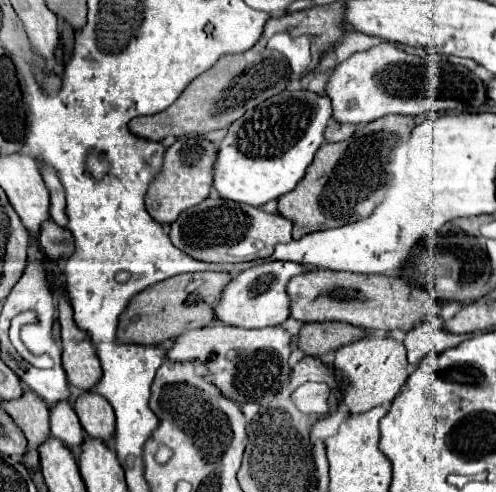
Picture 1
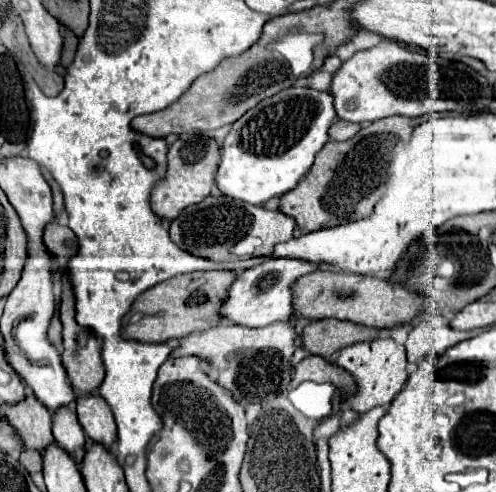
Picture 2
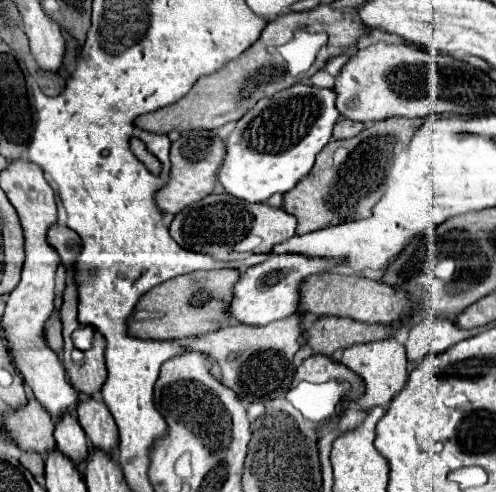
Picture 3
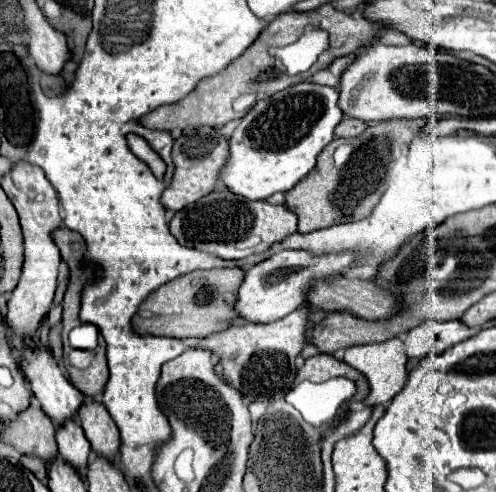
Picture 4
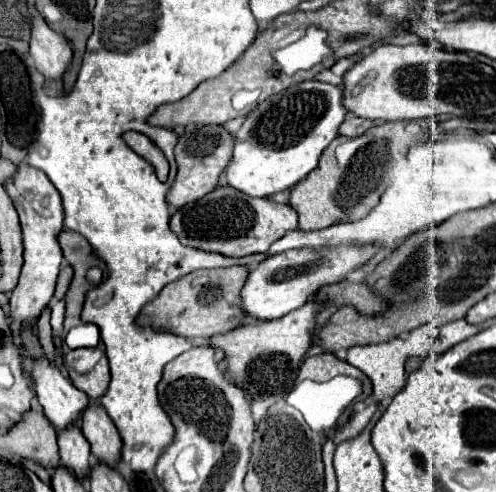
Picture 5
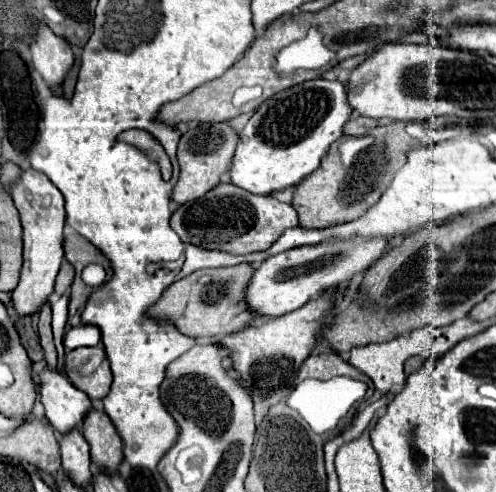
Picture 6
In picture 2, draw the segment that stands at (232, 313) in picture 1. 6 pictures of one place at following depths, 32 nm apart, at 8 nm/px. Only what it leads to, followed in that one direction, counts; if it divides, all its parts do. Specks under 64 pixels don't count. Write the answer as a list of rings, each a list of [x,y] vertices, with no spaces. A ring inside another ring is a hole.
[[[266,258],[262,264],[248,268],[246,272],[242,272],[236,282],[230,286],[228,292],[228,300],[224,302],[220,314],[228,320],[232,320],[234,324],[240,326],[248,326],[248,328],[260,328],[260,326],[268,326],[272,322],[278,320],[288,320],[292,316],[292,298],[294,298],[294,282],[300,276],[306,276],[310,272],[320,270],[322,264],[318,262],[308,262],[308,260],[300,260],[300,258]]]

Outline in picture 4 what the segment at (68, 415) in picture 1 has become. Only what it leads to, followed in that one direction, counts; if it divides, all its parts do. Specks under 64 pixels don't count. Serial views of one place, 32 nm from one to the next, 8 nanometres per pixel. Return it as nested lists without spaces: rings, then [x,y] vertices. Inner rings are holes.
[[[68,420],[64,428],[56,430],[56,442],[58,442],[58,454],[60,458],[70,464],[74,470],[84,472],[90,460],[90,442],[86,440],[78,420]]]

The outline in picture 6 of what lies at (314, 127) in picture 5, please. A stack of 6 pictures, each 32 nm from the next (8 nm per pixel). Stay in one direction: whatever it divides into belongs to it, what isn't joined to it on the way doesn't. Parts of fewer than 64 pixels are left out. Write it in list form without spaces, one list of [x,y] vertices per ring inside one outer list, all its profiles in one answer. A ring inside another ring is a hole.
[[[314,78],[274,94],[260,104],[240,132],[230,168],[232,184],[252,194],[272,194],[298,184],[320,166],[332,142],[344,136],[344,126],[350,116],[352,106],[346,98],[346,84],[340,80]]]

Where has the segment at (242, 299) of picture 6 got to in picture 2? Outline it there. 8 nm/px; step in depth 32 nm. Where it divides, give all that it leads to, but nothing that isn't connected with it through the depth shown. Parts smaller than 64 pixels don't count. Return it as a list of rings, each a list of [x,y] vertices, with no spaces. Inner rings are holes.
[[[212,270],[212,272],[190,272],[176,278],[170,278],[166,282],[160,282],[158,286],[152,286],[144,294],[136,298],[132,304],[128,316],[124,316],[124,338],[140,340],[140,342],[166,342],[174,338],[184,338],[192,332],[202,332],[216,328],[224,318],[220,316],[220,308],[228,298],[228,288],[236,280],[236,274],[232,270]]]

